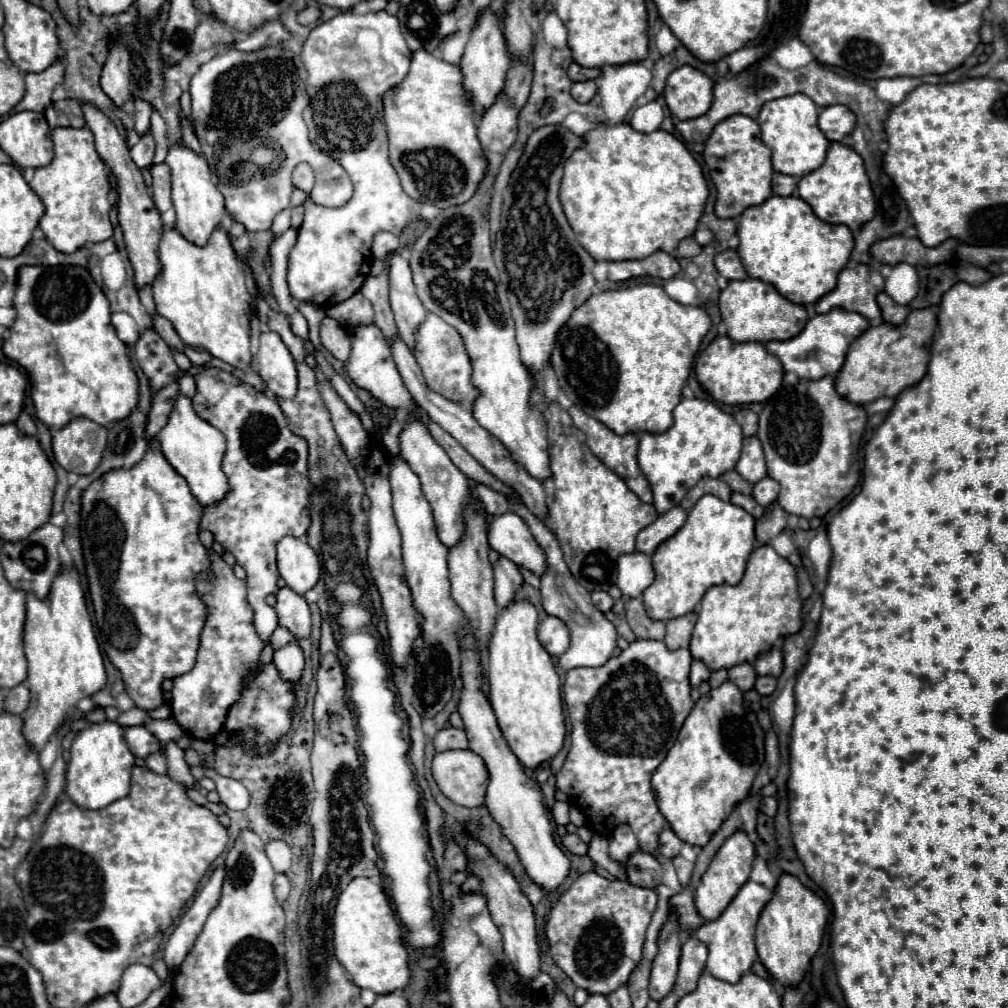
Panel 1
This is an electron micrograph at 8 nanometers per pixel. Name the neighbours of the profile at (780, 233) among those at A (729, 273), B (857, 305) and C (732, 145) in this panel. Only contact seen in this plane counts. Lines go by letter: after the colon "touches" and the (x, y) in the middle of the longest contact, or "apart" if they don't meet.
A: touches (741, 262)
B: touches (832, 288)
C: touches (754, 205)

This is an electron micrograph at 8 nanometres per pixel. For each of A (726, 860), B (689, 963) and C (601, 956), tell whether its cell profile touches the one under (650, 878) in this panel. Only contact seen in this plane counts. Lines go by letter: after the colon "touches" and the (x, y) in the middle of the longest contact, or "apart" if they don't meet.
A: apart
B: apart
C: touches (640, 885)

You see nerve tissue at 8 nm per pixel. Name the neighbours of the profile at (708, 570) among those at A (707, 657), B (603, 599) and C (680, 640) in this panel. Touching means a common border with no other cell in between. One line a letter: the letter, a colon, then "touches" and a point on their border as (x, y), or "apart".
A: touches (727, 583)
B: apart
C: touches (681, 615)

